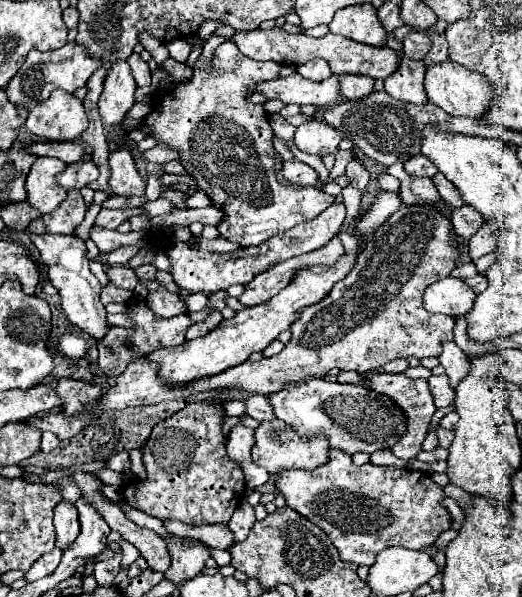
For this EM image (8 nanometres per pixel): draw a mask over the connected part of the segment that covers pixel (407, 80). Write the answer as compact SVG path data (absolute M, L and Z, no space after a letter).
M402 57L398 71L384 81L384 91L394 99L422 105L428 101L424 93L424 73L426 67L422 61L412 61L408 57Z

